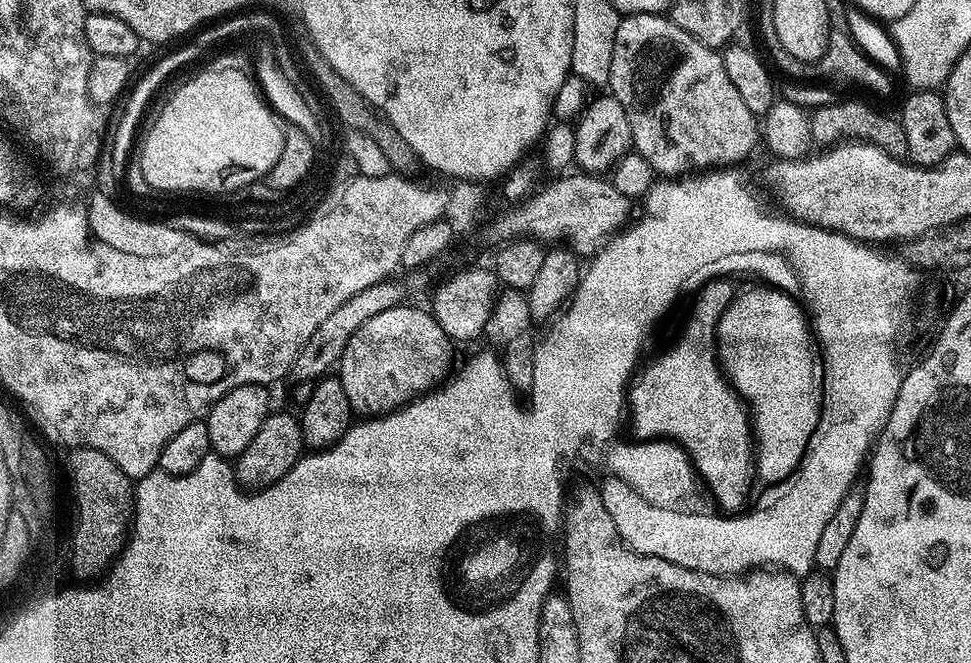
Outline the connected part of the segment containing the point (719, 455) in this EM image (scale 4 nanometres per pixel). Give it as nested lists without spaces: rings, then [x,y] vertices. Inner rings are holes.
[[[728,278],[710,280],[695,293],[692,313],[680,337],[653,362],[652,368],[644,373],[641,371],[635,377],[626,396],[630,405],[630,420],[632,416],[632,424],[636,427],[635,435],[640,438],[667,438],[686,449],[711,497],[728,514],[739,513],[745,507],[743,504],[752,492],[752,476],[754,480],[754,425],[750,419],[750,409],[721,368],[716,347],[718,324],[726,306],[730,306],[738,291],[737,285],[732,285],[732,282]]]

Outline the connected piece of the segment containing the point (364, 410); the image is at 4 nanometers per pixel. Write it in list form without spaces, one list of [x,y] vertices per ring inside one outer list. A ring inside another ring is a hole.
[[[405,302],[394,310],[382,310],[382,314],[374,314],[374,318],[358,326],[358,330],[354,330],[354,338],[346,342],[346,350],[338,361],[338,378],[342,382],[342,388],[346,390],[346,396],[350,398],[353,413],[361,417],[371,418],[404,407],[417,396],[437,387],[453,367],[453,341],[442,330],[442,326],[438,326],[431,311],[424,309],[423,312],[410,305],[411,303]]]

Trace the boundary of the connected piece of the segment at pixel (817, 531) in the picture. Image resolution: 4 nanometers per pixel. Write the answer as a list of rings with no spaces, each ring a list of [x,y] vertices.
[[[823,356],[824,358],[824,401],[822,402],[822,410],[818,418],[818,426],[812,435],[812,442],[808,445],[806,454],[802,458],[800,467],[796,471],[791,472],[787,478],[780,481],[778,491],[780,497],[773,502],[769,508],[760,508],[757,512],[745,511],[743,514],[731,518],[724,514],[722,522],[709,522],[705,516],[681,516],[675,512],[667,512],[660,508],[651,507],[644,500],[640,500],[640,496],[636,496],[636,492],[628,492],[628,488],[624,488],[624,484],[612,484],[612,488],[608,488],[608,506],[607,508],[616,508],[616,512],[620,512],[620,508],[624,508],[624,534],[621,536],[624,543],[629,546],[644,546],[640,544],[656,544],[654,555],[662,558],[666,562],[674,562],[678,566],[682,566],[686,570],[694,570],[695,572],[705,572],[706,574],[714,574],[715,576],[738,576],[743,577],[745,574],[753,570],[768,570],[773,566],[779,566],[783,571],[792,573],[797,578],[803,578],[816,568],[816,551],[818,550],[818,538],[822,538],[822,530],[826,527],[826,522],[830,522],[830,518],[834,515],[834,510],[838,510],[838,506],[842,502],[842,498],[846,498],[849,492],[853,491],[856,475],[861,475],[862,469],[865,467],[866,461],[869,459],[870,453],[880,436],[880,431],[886,426],[886,422],[890,418],[890,410],[894,410],[894,402],[898,398],[898,390],[904,381],[904,372],[899,359],[888,360],[888,364],[868,364],[868,360],[872,360],[872,356]]]

